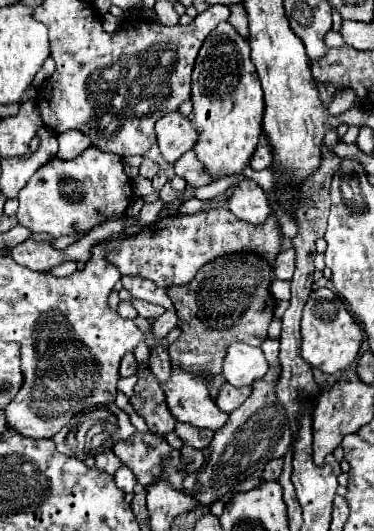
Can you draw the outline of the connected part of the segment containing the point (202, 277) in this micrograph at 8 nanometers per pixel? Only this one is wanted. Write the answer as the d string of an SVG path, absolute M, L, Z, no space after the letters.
M230 255L230 259L220 257L204 265L190 283L170 287L168 297L176 307L182 329L180 337L168 345L172 363L192 373L220 373L224 355L234 341L258 347L274 317L276 303L270 295L270 277L272 271L268 263L258 255Z

